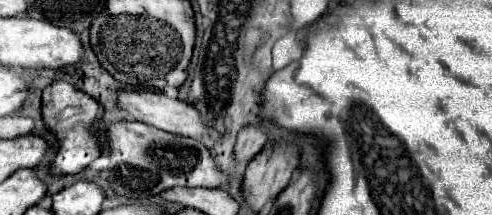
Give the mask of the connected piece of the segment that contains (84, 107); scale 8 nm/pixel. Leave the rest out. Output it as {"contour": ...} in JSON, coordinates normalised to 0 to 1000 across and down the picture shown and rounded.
{"contour":[[[106,381],[98,409],[89,409],[85,437],[85,540],[93,558],[93,586],[114,623],[122,698],[106,753],[106,809],[159,809],[167,800],[183,753],[191,753],[203,716],[203,660],[195,651],[187,586],[195,586],[211,540],[211,493],[171,437],[154,428],[154,409],[138,381]]]}

